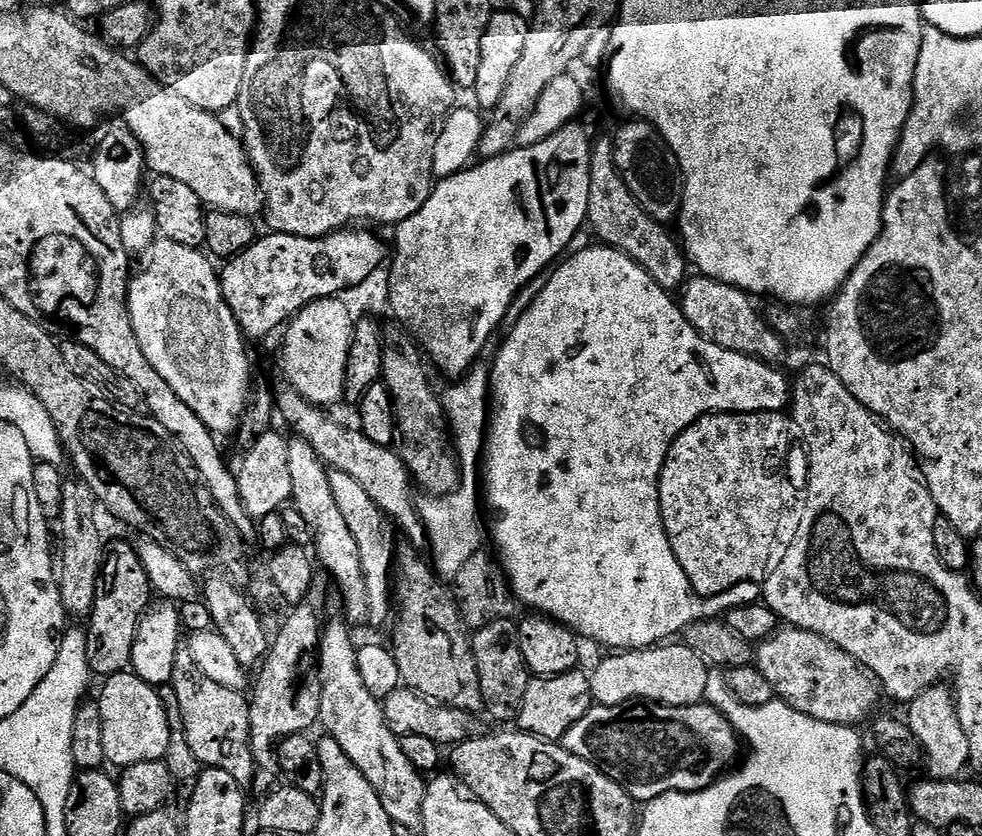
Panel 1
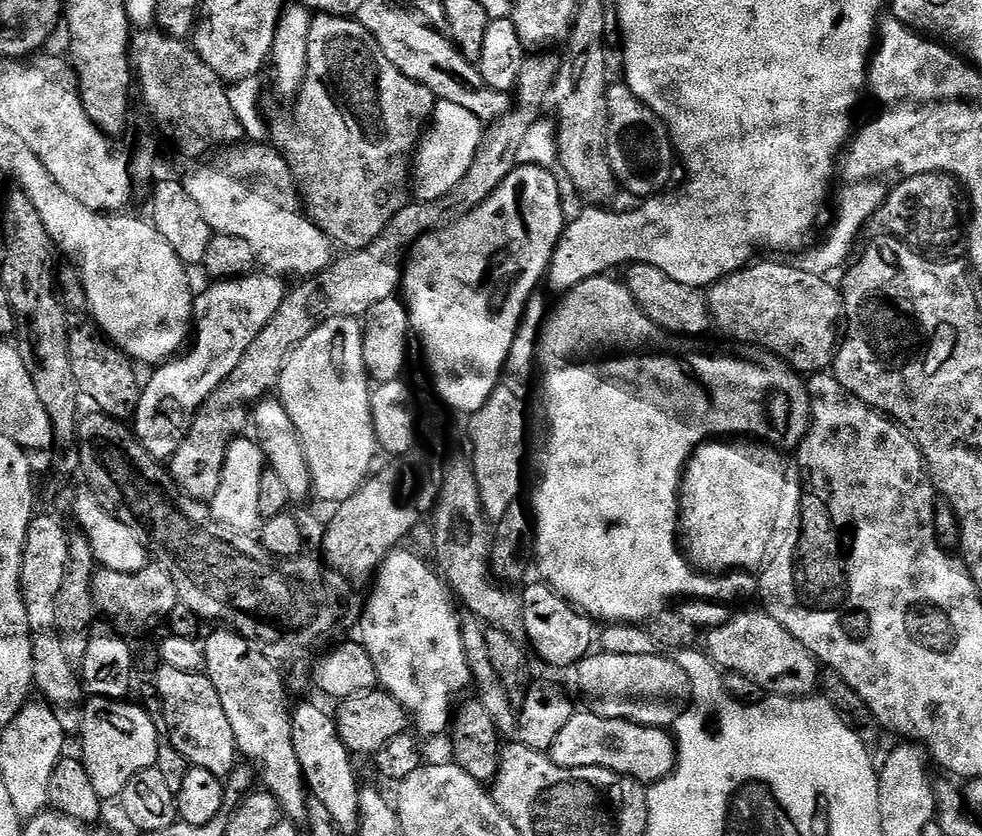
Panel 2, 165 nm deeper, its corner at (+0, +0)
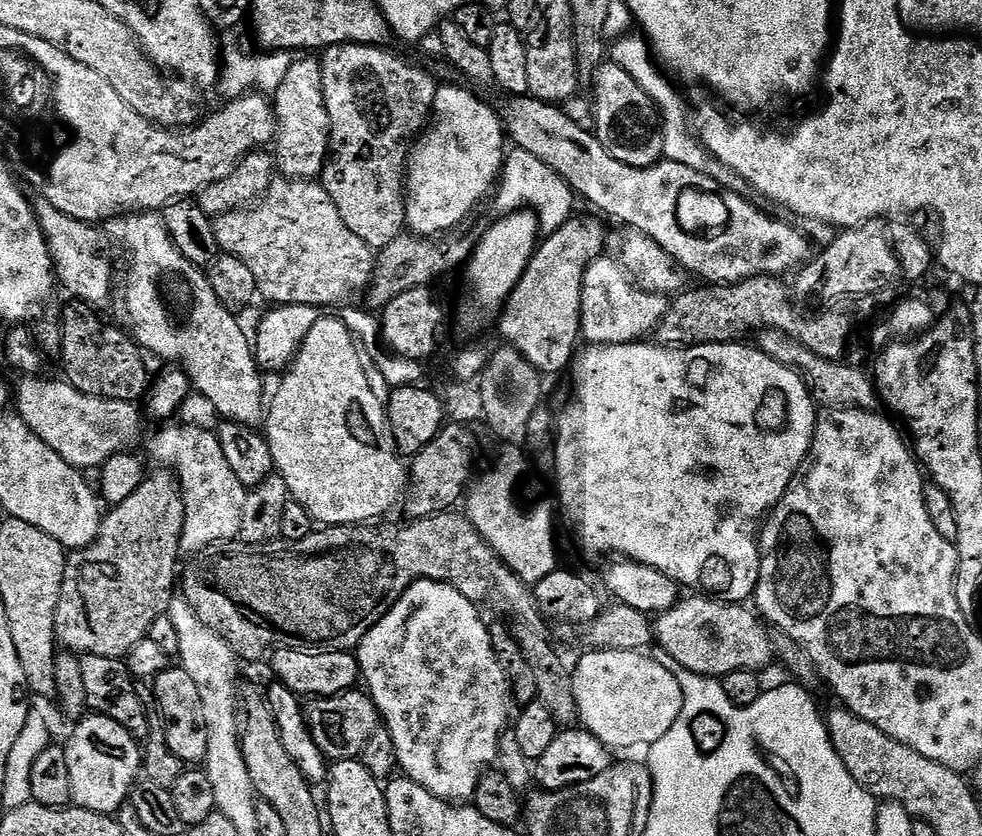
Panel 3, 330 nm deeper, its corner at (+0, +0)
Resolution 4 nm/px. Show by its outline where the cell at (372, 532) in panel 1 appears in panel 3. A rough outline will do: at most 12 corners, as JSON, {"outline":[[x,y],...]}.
{"outline":[[419,580],[354,655],[399,771],[468,802],[508,684],[481,609]]}

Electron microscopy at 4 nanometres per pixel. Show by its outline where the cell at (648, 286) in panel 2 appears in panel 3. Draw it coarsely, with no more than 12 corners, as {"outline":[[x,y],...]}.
{"outline":[[608,254],[584,272],[580,335],[631,344],[659,329],[669,301]]}

